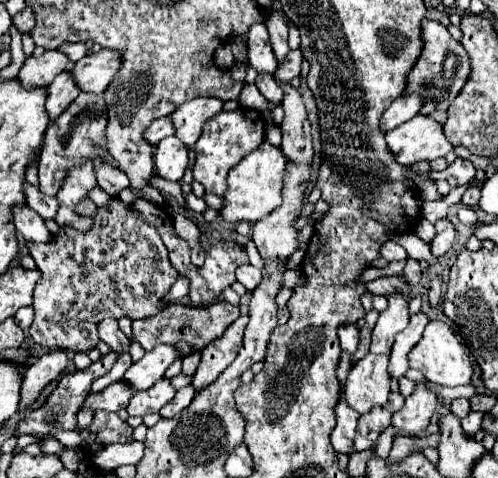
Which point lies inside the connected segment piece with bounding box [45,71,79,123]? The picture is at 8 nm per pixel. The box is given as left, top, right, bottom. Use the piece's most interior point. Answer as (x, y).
(62, 91)

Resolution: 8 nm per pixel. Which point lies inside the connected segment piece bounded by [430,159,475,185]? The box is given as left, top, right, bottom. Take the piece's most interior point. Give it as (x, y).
(463, 170)

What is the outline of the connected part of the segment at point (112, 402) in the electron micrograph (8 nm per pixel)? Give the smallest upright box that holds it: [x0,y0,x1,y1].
[81,381,135,411]

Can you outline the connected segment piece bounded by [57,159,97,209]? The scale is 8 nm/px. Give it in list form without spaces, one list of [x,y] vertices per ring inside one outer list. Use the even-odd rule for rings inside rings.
[[[85,159],[85,163],[81,163],[81,167],[73,167],[73,171],[69,171],[69,175],[65,177],[65,183],[61,185],[61,191],[57,193],[57,199],[59,199],[59,203],[67,205],[69,209],[75,209],[75,205],[81,199],[89,197],[89,191],[93,187],[97,187],[93,161]]]

